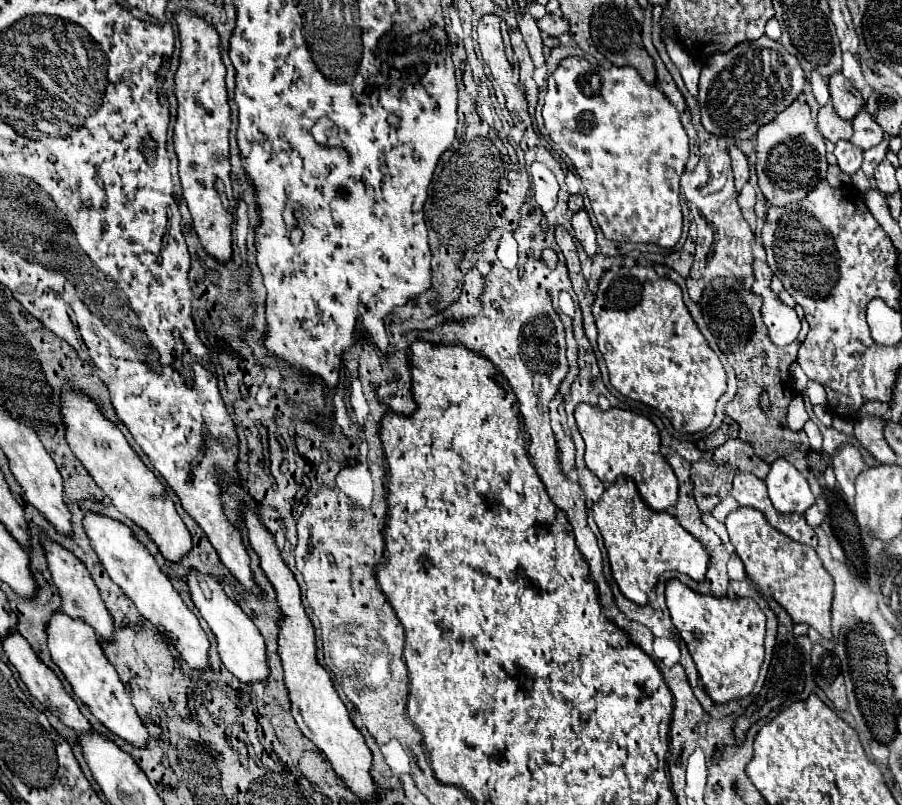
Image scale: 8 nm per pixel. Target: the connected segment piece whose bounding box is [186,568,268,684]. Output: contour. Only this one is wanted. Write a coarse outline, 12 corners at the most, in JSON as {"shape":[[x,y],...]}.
{"shape":[[212,574],[186,576],[224,666],[246,684],[266,680],[256,624]]}

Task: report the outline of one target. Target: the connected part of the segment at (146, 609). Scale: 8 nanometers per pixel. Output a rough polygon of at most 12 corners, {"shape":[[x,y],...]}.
{"shape":[[86,512],[112,582],[192,668],[208,638],[132,528]]}

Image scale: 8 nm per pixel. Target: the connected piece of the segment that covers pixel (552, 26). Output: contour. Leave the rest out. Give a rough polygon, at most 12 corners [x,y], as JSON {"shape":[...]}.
{"shape":[[546,14],[538,28],[548,36],[568,32],[568,22],[558,14]]}

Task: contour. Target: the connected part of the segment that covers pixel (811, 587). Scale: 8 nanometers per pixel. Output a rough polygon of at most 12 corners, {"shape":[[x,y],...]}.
{"shape":[[754,508],[726,518],[748,578],[832,638],[832,576]]}

